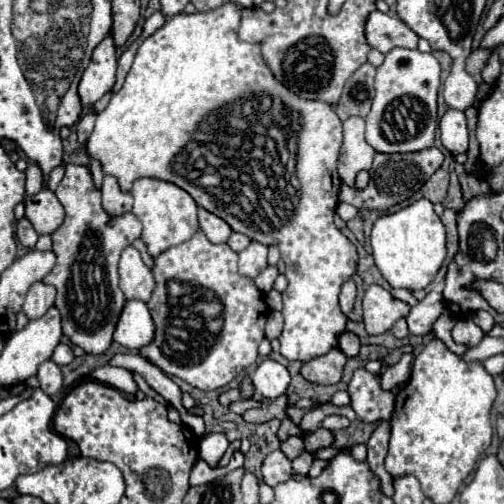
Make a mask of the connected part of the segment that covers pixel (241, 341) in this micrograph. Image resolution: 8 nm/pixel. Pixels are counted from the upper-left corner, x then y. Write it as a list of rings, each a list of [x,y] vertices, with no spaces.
[[[197,231],[189,241],[153,259],[153,277],[155,291],[147,307],[155,321],[155,337],[147,349],[139,349],[149,363],[197,389],[215,391],[257,361],[267,305],[253,279],[237,273],[237,253],[229,245],[215,245]]]

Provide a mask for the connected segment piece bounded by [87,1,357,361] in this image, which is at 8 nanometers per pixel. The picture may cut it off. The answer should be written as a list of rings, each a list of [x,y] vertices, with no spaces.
[[[233,1],[223,3],[221,7],[217,7],[213,11],[207,11],[207,13],[193,13],[193,15],[179,13],[175,17],[169,17],[161,29],[157,29],[151,37],[147,37],[139,45],[133,67],[127,73],[127,79],[125,79],[123,87],[111,97],[105,111],[101,111],[97,115],[95,129],[91,131],[91,135],[87,139],[87,153],[89,153],[89,157],[101,161],[105,173],[117,177],[123,191],[129,191],[133,181],[139,179],[139,177],[155,177],[155,179],[175,183],[181,189],[185,189],[195,199],[195,203],[199,207],[211,211],[217,217],[221,217],[233,231],[243,233],[249,239],[259,241],[263,245],[279,247],[281,259],[285,261],[285,267],[287,267],[285,277],[289,281],[289,287],[283,291],[283,311],[281,313],[285,317],[285,327],[283,327],[283,333],[279,337],[281,355],[287,357],[289,361],[295,361],[295,359],[297,361],[309,361],[317,355],[327,353],[331,347],[337,345],[337,335],[345,329],[345,321],[347,321],[347,317],[339,309],[337,297],[339,297],[341,285],[357,269],[355,245],[333,223],[333,215],[335,215],[335,207],[338,205],[338,193],[341,186],[341,180],[337,172],[337,161],[341,143],[343,143],[343,127],[341,127],[341,119],[337,117],[335,109],[331,105],[327,105],[325,101],[307,101],[307,99],[299,97],[297,93],[291,93],[291,89],[287,89],[287,85],[279,85],[279,81],[275,81],[271,69],[267,69],[267,63],[263,61],[259,43],[243,43],[243,41],[237,39],[239,25],[241,25],[241,7],[235,5]]]

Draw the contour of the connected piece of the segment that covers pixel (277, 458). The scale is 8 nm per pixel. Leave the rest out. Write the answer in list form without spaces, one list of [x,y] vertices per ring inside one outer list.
[[[277,449],[265,457],[261,471],[263,471],[265,483],[275,487],[277,483],[291,479],[291,461]]]

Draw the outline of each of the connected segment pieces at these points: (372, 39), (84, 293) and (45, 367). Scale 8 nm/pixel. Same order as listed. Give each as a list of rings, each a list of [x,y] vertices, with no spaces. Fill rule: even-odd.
[[[381,11],[369,15],[365,25],[365,35],[367,43],[381,53],[389,53],[395,47],[415,49],[419,41],[419,37],[401,19],[385,15]]]
[[[73,163],[65,165],[65,177],[59,183],[55,195],[61,201],[61,205],[65,207],[65,221],[51,235],[57,263],[43,281],[57,289],[55,307],[61,311],[63,333],[71,339],[73,345],[79,345],[81,349],[85,349],[85,353],[101,355],[109,349],[109,345],[113,341],[113,331],[115,331],[117,319],[121,315],[121,309],[125,305],[125,295],[117,285],[119,283],[119,275],[117,275],[119,255],[127,245],[131,245],[135,239],[141,237],[141,221],[133,213],[123,213],[119,217],[111,217],[101,207],[101,191],[95,187],[93,177],[85,165],[73,165]]]
[[[51,359],[43,361],[39,365],[37,377],[39,377],[39,389],[45,391],[47,395],[53,395],[53,393],[57,393],[62,388],[63,374],[61,367]]]

